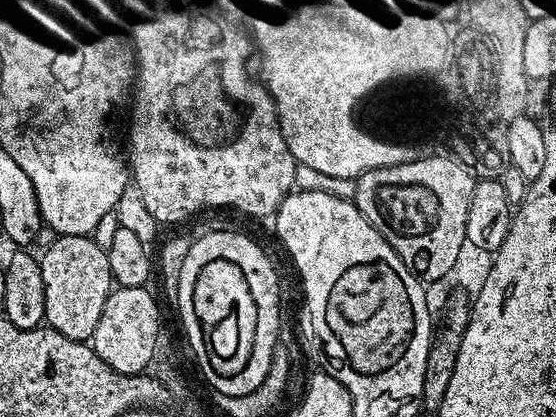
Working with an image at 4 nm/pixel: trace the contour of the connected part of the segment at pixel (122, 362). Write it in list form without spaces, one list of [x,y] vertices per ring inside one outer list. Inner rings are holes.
[[[149,287],[120,288],[111,291],[108,302],[104,302],[104,314],[100,314],[100,322],[96,322],[96,330],[92,337],[92,345],[112,369],[124,375],[145,373],[152,361],[152,350],[160,323],[158,323],[158,304],[150,293]]]

